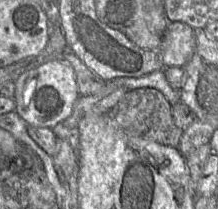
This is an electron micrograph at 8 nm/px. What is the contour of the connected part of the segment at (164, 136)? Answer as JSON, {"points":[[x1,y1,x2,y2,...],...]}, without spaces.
{"points":[[142,87,127,91,124,97,110,110,113,120,129,135,153,140,163,145,178,148,183,130,173,121,172,104,155,88]]}

